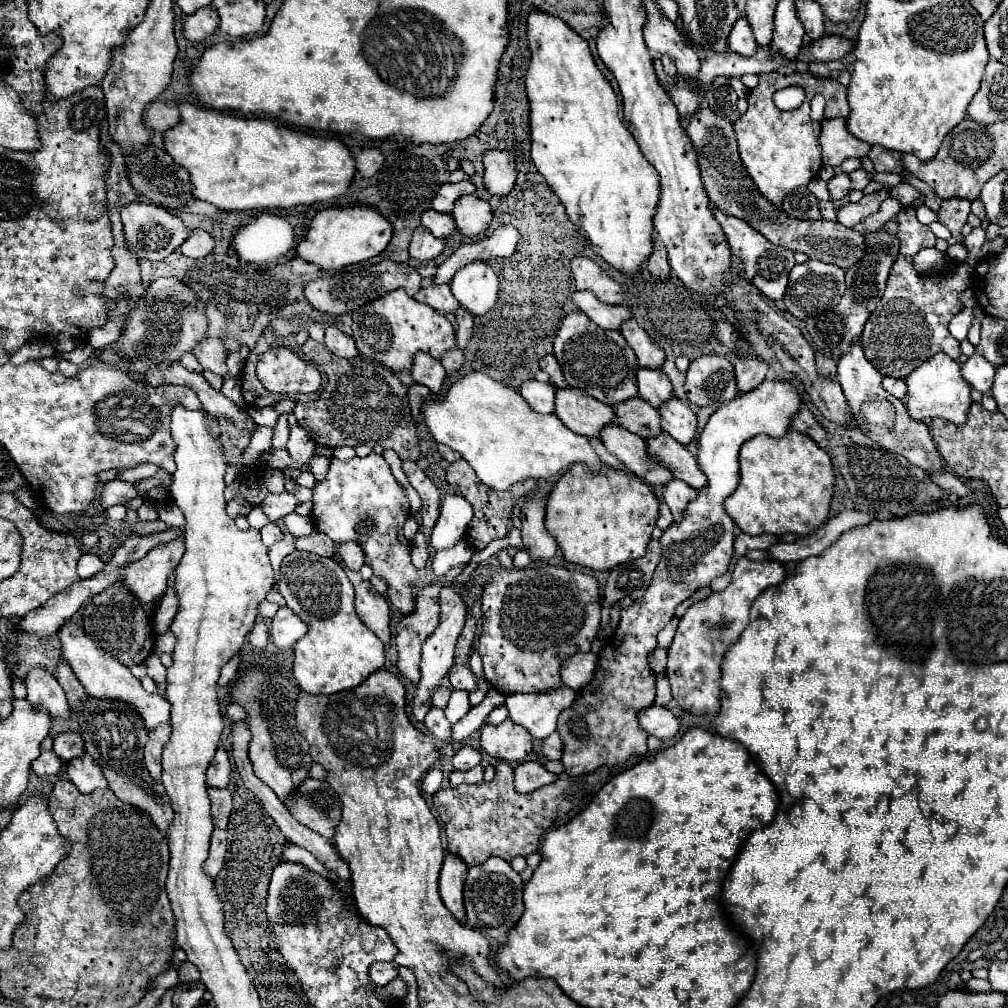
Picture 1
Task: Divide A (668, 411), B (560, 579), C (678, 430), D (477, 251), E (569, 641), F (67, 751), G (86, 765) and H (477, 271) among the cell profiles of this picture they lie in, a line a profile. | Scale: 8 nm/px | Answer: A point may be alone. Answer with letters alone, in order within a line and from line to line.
A C
B E
D
F
G
H

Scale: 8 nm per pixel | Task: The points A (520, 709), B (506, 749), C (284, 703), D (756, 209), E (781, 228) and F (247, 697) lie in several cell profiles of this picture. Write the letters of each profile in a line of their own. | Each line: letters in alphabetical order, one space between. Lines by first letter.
A
B
C F
D E

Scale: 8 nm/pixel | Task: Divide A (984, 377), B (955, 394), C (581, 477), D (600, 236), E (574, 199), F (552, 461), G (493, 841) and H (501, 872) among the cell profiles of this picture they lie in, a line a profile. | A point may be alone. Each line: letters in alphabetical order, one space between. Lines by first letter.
A
B
C
D E
F
G
H

